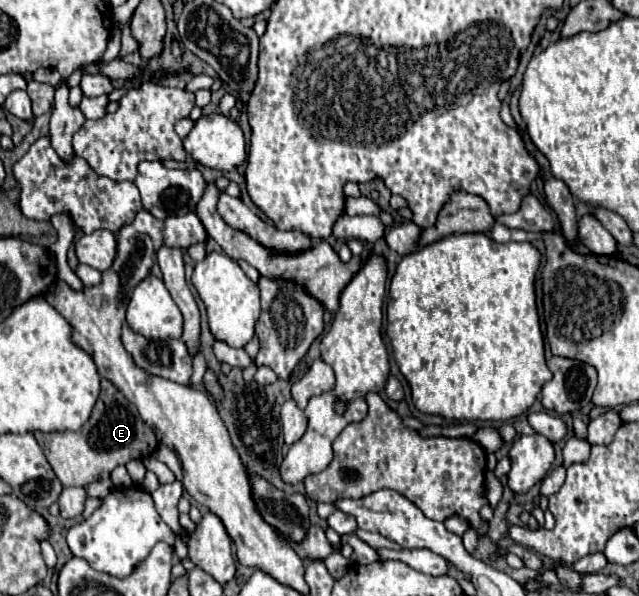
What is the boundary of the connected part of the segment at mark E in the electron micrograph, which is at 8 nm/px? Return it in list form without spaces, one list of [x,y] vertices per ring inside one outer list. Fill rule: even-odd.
[[[101,379],[99,401],[95,403],[89,421],[79,431],[35,431],[35,439],[63,487],[87,487],[99,479],[107,479],[117,465],[125,465],[131,459],[145,459],[159,447],[155,433],[147,429],[137,407],[131,405],[127,397],[123,397],[123,393],[107,379]]]

